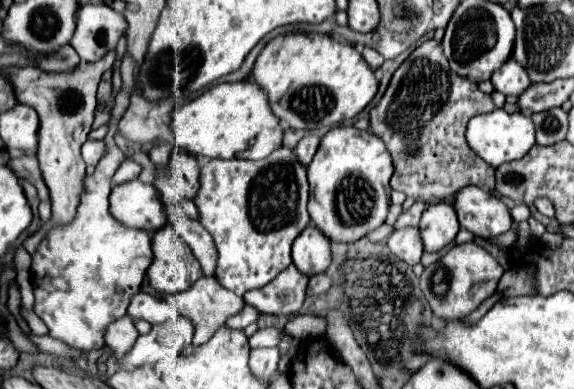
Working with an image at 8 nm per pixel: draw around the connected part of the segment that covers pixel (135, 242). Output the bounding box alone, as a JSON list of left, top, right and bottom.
[32,52,152,350]

